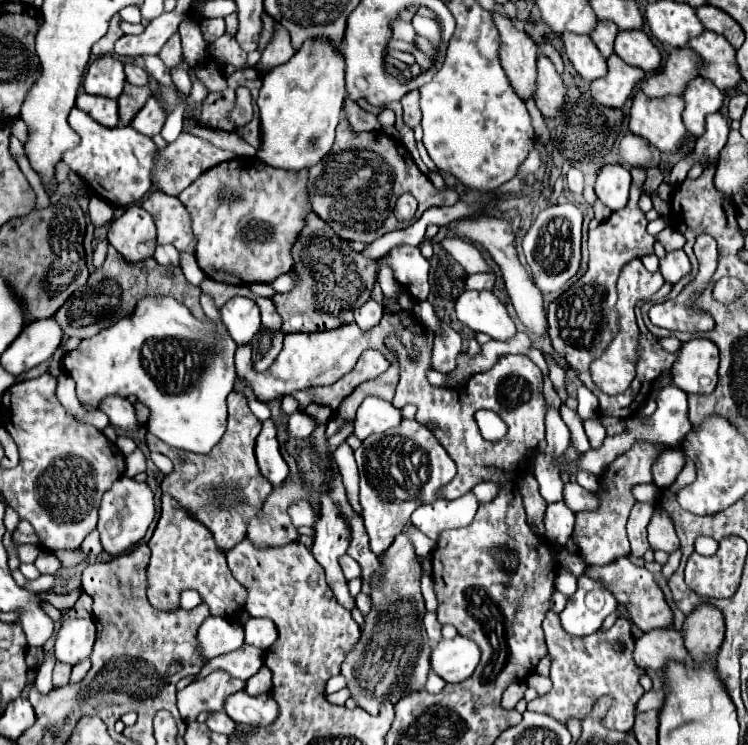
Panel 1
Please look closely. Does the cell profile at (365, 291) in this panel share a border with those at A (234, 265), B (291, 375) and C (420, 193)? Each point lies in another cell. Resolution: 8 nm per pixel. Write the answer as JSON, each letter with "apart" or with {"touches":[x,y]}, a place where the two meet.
{"A":{"touches":[294,241]},"B":{"touches":[320,331]},"C":{"touches":[329,225]}}

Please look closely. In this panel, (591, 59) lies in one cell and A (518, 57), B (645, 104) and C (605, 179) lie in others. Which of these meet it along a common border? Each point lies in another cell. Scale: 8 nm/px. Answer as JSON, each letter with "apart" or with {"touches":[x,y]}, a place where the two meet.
{"A":"apart","B":"apart","C":"apart"}

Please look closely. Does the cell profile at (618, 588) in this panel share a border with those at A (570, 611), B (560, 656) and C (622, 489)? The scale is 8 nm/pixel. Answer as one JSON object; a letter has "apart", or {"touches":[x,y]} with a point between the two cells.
{"A":{"touches":[609,591]},"B":{"touches":[629,619]},"C":{"touches":[613,560]}}

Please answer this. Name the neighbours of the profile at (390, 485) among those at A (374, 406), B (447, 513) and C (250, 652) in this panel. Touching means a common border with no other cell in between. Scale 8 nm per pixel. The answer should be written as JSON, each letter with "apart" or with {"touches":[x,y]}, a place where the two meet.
{"A":{"touches":[383,432]},"B":{"touches":[420,505]},"C":"apart"}

